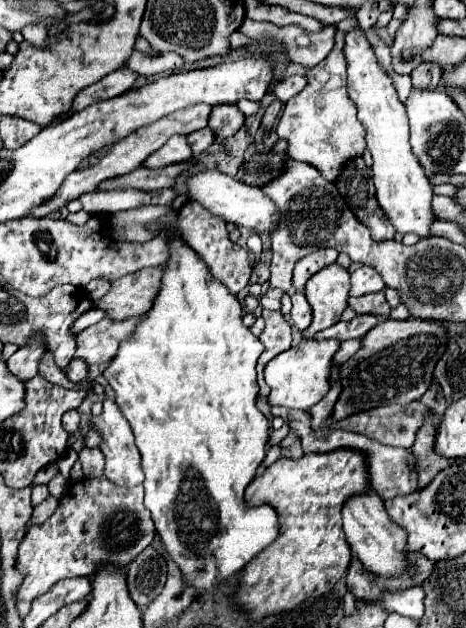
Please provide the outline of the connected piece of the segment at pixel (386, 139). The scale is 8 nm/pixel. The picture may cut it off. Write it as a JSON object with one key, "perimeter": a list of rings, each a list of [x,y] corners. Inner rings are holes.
{"perimeter":[[[359,26],[345,34],[343,54],[347,62],[347,92],[357,104],[359,120],[367,130],[367,148],[373,156],[373,184],[377,188],[379,206],[385,210],[399,234],[417,234],[419,238],[429,238],[433,236],[431,222],[435,220],[431,208],[433,188],[429,178],[425,178],[425,170],[417,162],[415,154],[411,154],[407,112],[397,96],[393,80],[379,64]]]}

